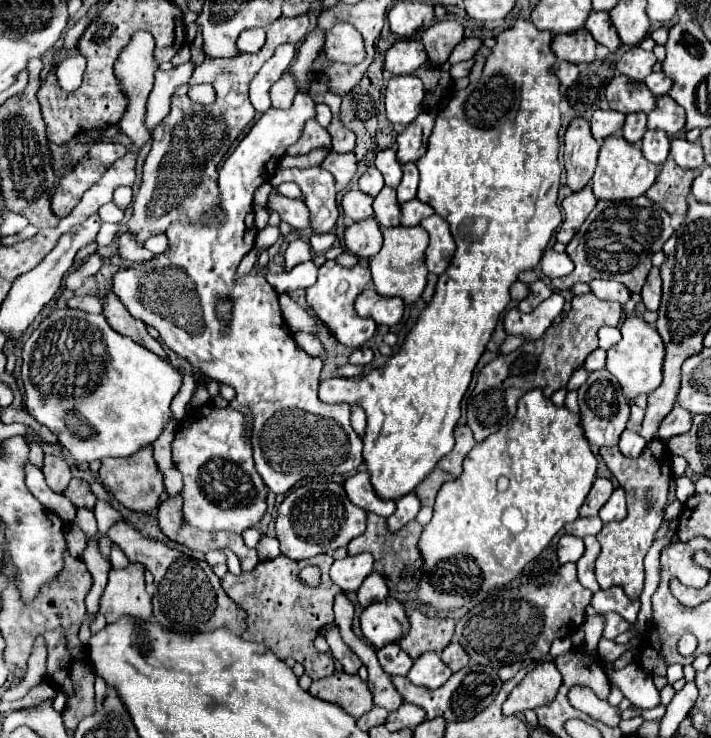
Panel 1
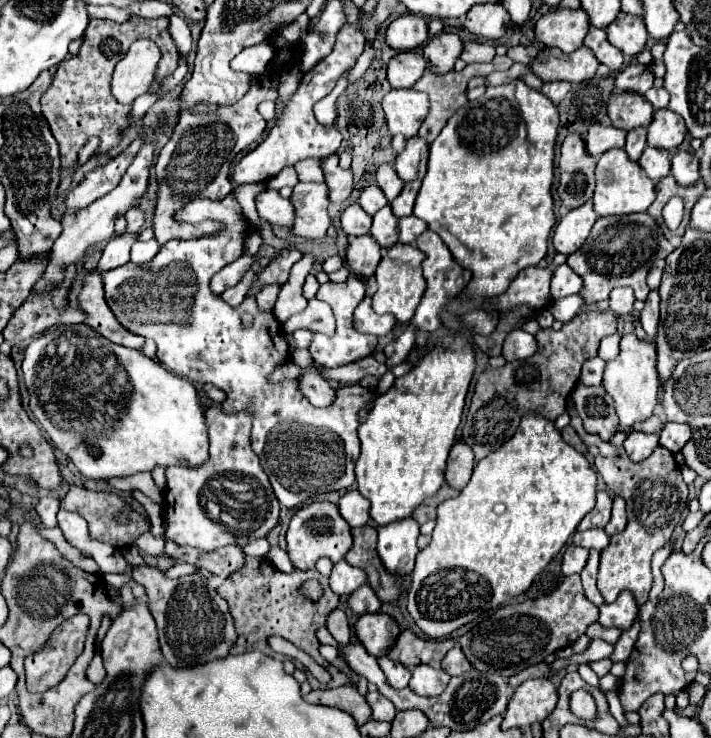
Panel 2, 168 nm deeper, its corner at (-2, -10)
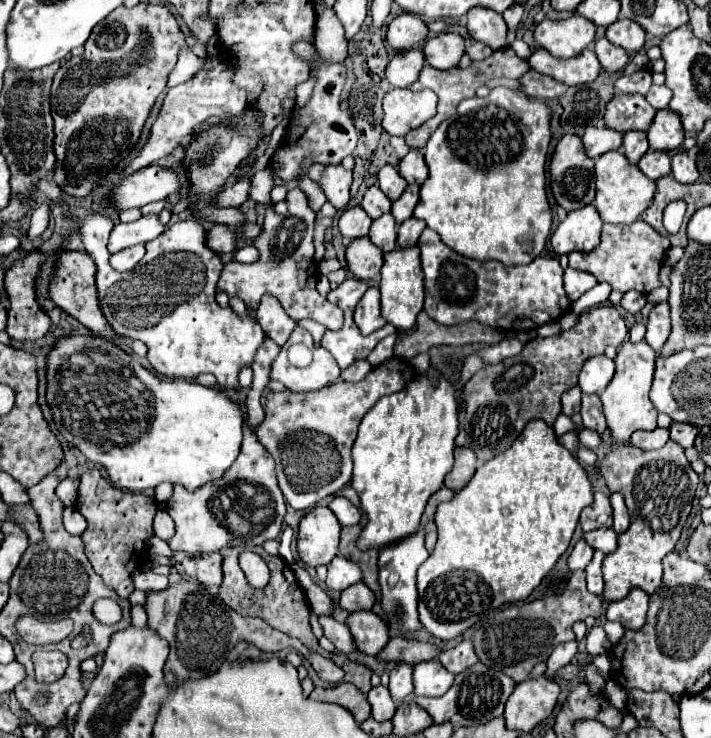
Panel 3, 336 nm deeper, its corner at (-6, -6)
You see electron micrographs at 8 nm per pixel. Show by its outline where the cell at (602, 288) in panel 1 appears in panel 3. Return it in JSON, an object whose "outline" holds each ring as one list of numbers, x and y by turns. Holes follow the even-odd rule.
{"outline":[[634,290,632,292,628,292,628,294,624,294,624,298,622,298,622,308,628,312,628,314,638,314,644,306,646,306,646,296,644,294,636,294]]}

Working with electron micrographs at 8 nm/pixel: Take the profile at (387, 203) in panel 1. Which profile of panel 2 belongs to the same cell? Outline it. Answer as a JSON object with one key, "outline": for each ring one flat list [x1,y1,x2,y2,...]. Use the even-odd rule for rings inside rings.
{"outline":[[384,206,372,218,374,224,370,228,370,234,378,240,382,248,394,246,398,242,398,218,392,214,392,208]]}

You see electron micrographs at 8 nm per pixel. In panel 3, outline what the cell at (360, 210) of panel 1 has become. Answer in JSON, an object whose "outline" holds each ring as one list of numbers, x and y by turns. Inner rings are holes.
{"outline":[[354,206,354,208,348,208,346,212,342,212,338,226,340,226,344,246,348,246,356,238,368,236,370,224,372,224,372,218,360,206]]}

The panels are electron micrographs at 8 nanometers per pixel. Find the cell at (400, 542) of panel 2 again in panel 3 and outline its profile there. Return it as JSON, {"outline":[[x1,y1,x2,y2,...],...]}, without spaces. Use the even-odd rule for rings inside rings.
{"outline":[[424,532,412,534,408,542,392,546,392,550,382,550,378,556,378,584,380,584,380,606,384,610,384,622,390,628,390,636,412,636,422,628,418,620,418,592,416,592,416,570,426,562,428,550,424,548]]}

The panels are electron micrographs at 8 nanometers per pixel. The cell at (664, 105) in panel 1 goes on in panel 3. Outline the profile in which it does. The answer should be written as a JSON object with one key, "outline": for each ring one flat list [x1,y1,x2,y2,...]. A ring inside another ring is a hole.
{"outline":[[660,110,654,116,652,126,648,128,648,142,654,150,674,150,684,140,684,128,680,116,672,110]]}

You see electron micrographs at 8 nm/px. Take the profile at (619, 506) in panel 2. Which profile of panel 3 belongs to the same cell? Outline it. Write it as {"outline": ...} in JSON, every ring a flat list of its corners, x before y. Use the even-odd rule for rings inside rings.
{"outline":[[612,494,610,496,610,504,612,504,612,510,614,510,614,526,612,528,614,528,616,534,622,534,622,532,626,532,626,528,630,524,628,510,626,510,622,494]]}

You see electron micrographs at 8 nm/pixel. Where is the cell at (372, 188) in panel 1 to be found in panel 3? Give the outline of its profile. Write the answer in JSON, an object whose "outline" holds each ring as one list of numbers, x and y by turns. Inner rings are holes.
{"outline":[[370,186,370,188,366,190,360,206,364,208,364,212,366,212,372,220,376,220,376,218,380,218,382,214,390,212,390,204,392,204,392,202,388,200,388,196,386,196,378,186]]}

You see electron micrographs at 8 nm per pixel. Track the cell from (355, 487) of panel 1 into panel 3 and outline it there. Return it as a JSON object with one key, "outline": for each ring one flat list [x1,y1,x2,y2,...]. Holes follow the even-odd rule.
{"outline":[[334,498,334,500,328,504,328,508,334,512,334,516,338,518,340,526,358,524,360,518,362,518,360,510,358,510,354,504,350,504,346,498]]}

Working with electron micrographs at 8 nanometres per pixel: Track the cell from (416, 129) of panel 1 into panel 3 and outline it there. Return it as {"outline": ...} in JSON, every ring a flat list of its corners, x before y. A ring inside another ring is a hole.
{"outline":[[410,150,402,162,400,162,400,174,402,178,408,182,408,184,418,184,422,186,428,178,428,166,426,166,426,160,424,160,424,154,418,152,418,150]]}

